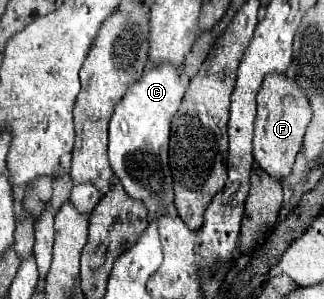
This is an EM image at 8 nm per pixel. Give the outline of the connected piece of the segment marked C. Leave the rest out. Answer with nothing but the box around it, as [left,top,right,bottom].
[109,62,185,214]

